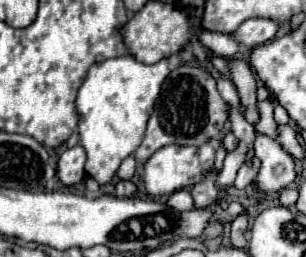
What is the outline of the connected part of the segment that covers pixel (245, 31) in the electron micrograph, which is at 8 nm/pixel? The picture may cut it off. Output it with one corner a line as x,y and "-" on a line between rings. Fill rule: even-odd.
249,18
245,20
237,32
235,32
235,38
247,46
247,48
253,48
253,46
259,46
263,42
269,42
275,38
279,30
279,24
275,20
269,20
269,18

